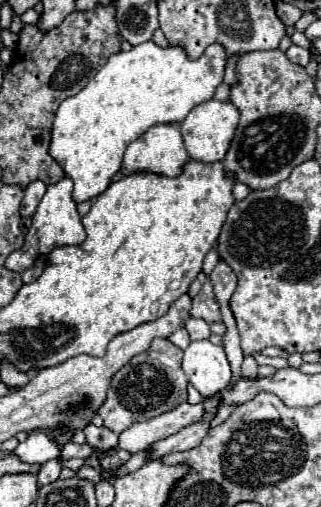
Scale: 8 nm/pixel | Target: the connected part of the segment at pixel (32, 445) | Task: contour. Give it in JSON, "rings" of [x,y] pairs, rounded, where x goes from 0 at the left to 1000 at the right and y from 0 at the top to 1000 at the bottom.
{"rings":[[[118,852],[118,856],[93,856],[81,872],[69,872],[56,884],[50,884],[50,895],[75,907],[75,911],[118,911],[118,915],[137,915],[162,903],[181,903],[187,899],[187,884],[150,868],[143,856]]]}

